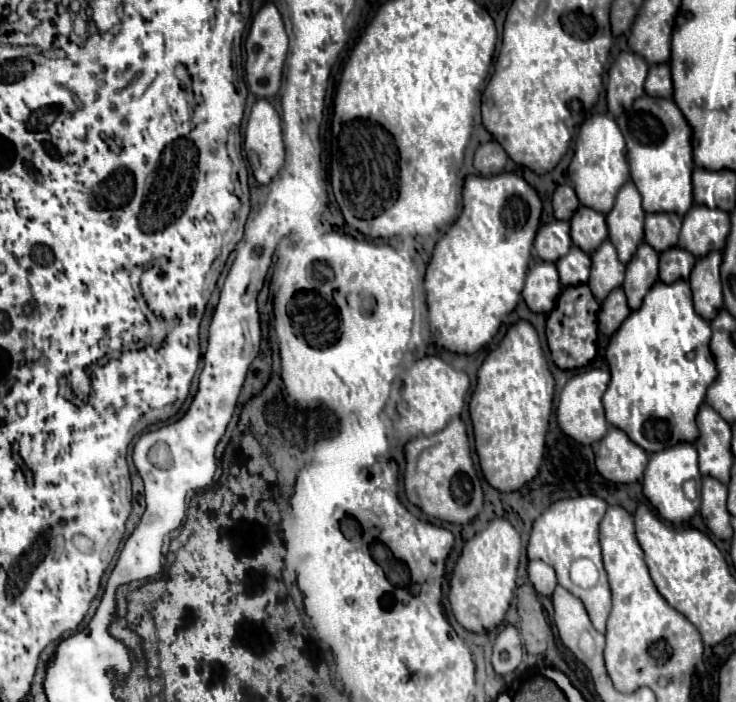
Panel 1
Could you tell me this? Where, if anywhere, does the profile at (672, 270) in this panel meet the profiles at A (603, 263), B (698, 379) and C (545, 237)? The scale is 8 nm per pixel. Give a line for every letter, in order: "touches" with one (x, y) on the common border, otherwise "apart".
A: apart
B: touches (672, 282)
C: apart

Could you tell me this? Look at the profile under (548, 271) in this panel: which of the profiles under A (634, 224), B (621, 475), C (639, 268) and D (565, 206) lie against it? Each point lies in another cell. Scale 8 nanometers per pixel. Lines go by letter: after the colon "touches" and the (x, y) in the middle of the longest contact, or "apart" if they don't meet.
A: apart
B: apart
C: apart
D: apart

